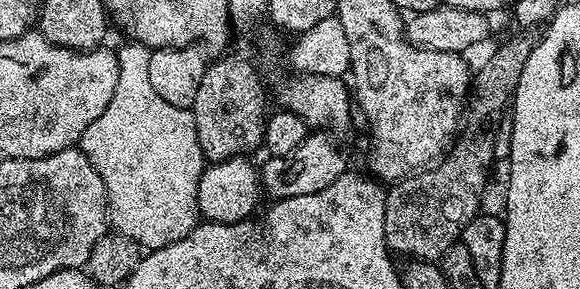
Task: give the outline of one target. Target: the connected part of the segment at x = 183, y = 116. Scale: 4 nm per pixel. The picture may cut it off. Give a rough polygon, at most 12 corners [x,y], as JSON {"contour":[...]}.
{"contour":[[151,49],[78,146],[111,227],[154,251],[197,227],[206,165],[191,109],[149,80]]}

